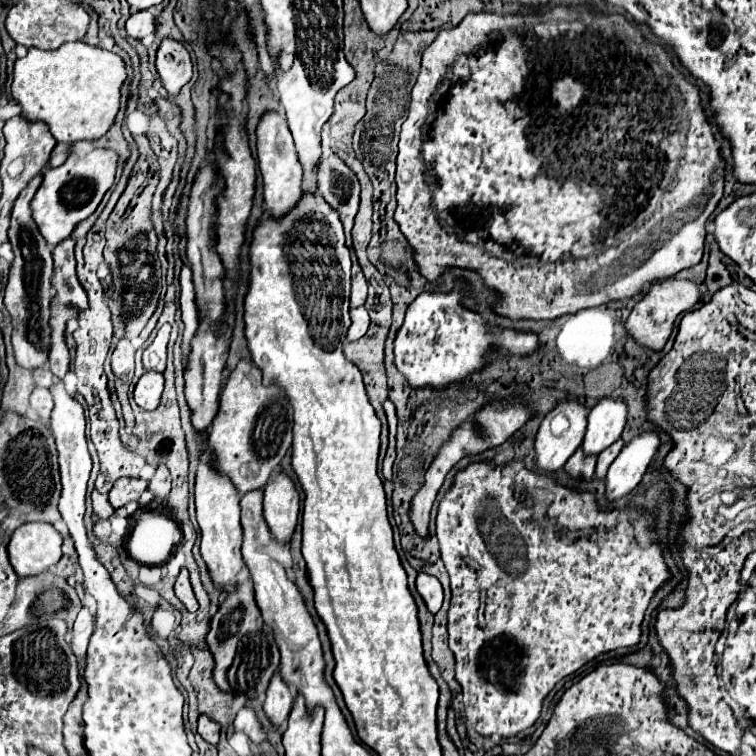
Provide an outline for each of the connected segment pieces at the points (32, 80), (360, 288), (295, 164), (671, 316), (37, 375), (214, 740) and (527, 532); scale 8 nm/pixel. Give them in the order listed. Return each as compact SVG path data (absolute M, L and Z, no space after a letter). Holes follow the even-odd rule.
M83 41L63 43L59 49L53 49L53 51L31 47L25 57L15 61L11 95L23 107L21 115L27 121L45 123L51 135L57 139L57 143L75 143L83 139L99 139L109 131L119 111L119 97L121 97L119 91L121 91L125 77L127 77L125 65L119 55L105 51L101 47L91 47Z
M353 255L353 289L351 289L351 307L359 307L365 303L367 299L367 281L363 277L363 271L361 271L361 265L357 263L355 255Z
M267 111L263 113L259 125L257 125L257 163L259 171L263 175L263 195L265 195L265 209L271 215L285 215L303 193L303 167L299 163L293 135L287 127L287 119L283 111Z
M665 279L661 283L653 283L651 291L633 307L625 327L627 327L629 335L633 335L637 339L637 343L647 345L651 349L661 349L665 345L667 337L671 335L671 327L673 327L675 317L679 313L691 309L697 301L699 301L699 291L697 291L697 285L691 281Z
M42 368L33 371L33 378L36 386L50 389L55 384L54 375L48 370L48 374Z
M207 715L199 717L199 733L209 745L217 747L217 743L219 743L219 725L213 719L209 719Z
M477 461L477 463L471 463L465 471L459 471L455 475L453 487L445 493L445 497L441 499L441 505L439 505L437 539L439 539L440 557L445 563L449 577L451 577L451 593L453 593L449 617L447 617L449 619L449 625L447 625L449 627L449 649L453 651L455 661L457 661L455 673L457 673L457 681L463 689L465 715L473 723L475 731L485 737L489 737L493 733L499 733L503 737L515 737L517 733L529 729L539 717L541 703L543 703L545 695L555 687L555 683L559 679L575 673L579 667L583 667L587 661L591 661L593 657L597 657L601 653L635 645L641 635L639 627L643 621L643 613L645 613L653 593L669 579L669 569L661 557L661 549L659 549L657 539L653 535L653 517L647 511L625 509L625 511L601 513L597 509L595 497L591 493L575 493L567 487L561 487L545 475L527 471L521 461L511 461L501 467L495 467L493 463ZM483 591L487 591L487 603L485 603L485 623L481 625L477 619L477 611L479 611L479 599L481 599Z

